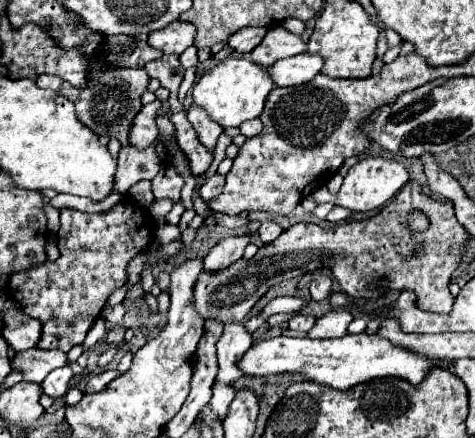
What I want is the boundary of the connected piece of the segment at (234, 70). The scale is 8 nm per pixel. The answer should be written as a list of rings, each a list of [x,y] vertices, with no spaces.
[[[229,57],[217,63],[211,71],[207,71],[199,83],[193,87],[193,101],[207,109],[207,113],[221,127],[239,127],[243,121],[255,119],[261,115],[267,95],[275,89],[275,81],[269,71],[261,69],[257,63],[245,57]]]

